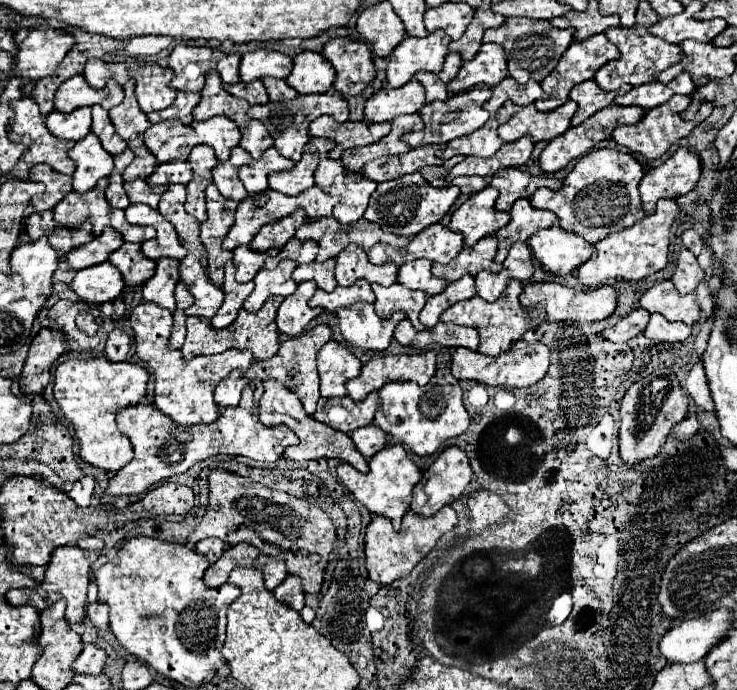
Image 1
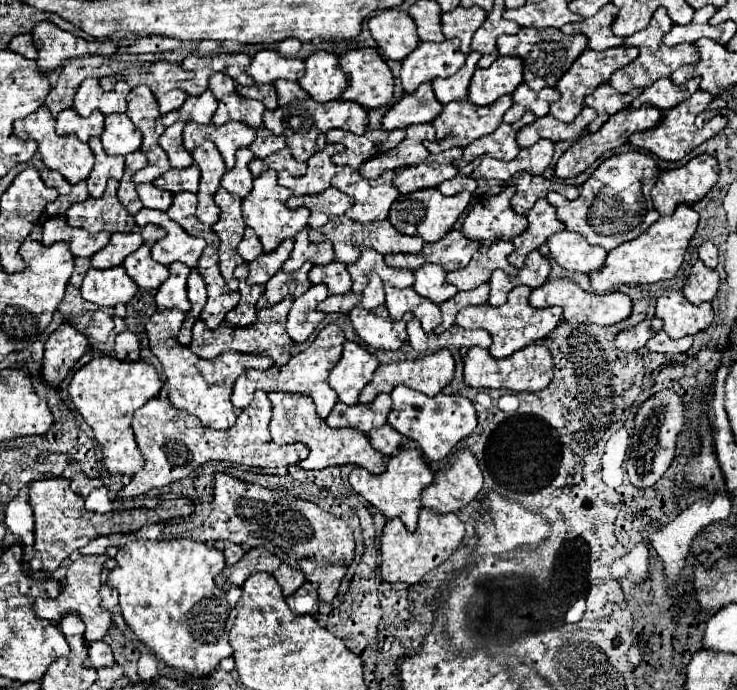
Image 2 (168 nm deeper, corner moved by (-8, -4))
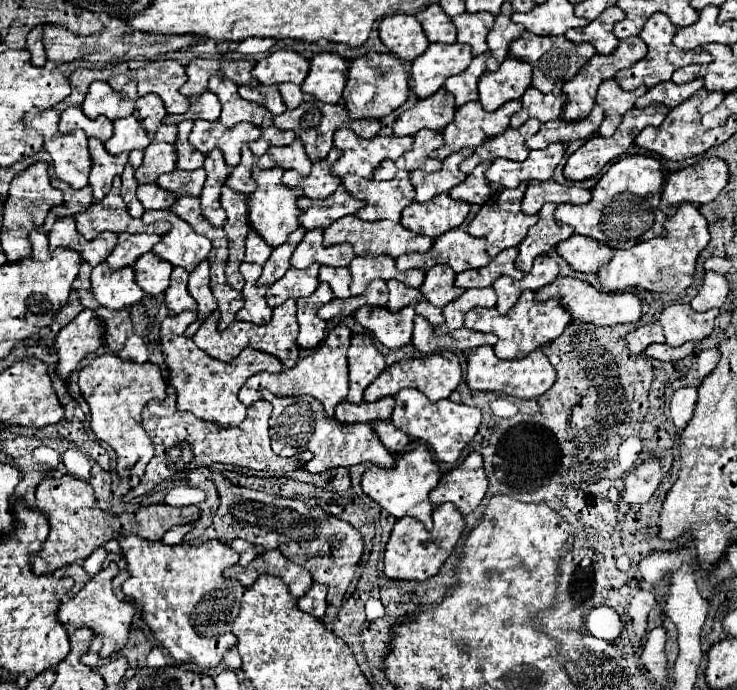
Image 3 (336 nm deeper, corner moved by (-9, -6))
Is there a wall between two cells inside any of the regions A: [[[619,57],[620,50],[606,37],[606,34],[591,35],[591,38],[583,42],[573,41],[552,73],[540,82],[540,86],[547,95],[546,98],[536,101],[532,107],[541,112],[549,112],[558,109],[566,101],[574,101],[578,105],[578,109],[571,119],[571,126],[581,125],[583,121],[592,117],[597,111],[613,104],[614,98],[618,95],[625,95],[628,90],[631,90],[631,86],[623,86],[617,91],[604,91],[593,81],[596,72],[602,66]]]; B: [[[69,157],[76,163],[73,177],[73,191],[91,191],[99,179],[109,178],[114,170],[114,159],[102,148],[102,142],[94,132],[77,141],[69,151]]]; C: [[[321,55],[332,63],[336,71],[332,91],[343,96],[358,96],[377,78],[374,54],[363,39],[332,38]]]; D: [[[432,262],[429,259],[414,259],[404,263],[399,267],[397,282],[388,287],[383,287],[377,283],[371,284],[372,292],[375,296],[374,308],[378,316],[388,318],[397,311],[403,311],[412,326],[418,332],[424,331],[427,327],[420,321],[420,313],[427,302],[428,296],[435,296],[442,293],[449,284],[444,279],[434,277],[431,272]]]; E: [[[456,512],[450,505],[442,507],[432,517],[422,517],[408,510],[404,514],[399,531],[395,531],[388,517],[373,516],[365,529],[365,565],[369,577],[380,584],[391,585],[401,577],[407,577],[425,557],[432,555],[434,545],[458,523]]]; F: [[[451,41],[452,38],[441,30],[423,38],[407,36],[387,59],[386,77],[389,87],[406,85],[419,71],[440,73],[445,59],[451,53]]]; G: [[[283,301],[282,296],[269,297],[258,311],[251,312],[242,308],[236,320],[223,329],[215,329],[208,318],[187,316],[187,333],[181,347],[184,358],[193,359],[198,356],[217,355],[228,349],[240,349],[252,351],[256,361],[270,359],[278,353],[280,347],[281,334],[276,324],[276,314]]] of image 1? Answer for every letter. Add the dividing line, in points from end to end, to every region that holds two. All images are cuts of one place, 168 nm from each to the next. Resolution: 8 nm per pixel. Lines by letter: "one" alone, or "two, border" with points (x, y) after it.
A: two, border (592, 80), (584, 80), (576, 84), (568, 94), (569, 99)
B: one
C: one
D: two, border (397, 282), (412, 289), (419, 289), (427, 296)
E: one
F: one
G: one

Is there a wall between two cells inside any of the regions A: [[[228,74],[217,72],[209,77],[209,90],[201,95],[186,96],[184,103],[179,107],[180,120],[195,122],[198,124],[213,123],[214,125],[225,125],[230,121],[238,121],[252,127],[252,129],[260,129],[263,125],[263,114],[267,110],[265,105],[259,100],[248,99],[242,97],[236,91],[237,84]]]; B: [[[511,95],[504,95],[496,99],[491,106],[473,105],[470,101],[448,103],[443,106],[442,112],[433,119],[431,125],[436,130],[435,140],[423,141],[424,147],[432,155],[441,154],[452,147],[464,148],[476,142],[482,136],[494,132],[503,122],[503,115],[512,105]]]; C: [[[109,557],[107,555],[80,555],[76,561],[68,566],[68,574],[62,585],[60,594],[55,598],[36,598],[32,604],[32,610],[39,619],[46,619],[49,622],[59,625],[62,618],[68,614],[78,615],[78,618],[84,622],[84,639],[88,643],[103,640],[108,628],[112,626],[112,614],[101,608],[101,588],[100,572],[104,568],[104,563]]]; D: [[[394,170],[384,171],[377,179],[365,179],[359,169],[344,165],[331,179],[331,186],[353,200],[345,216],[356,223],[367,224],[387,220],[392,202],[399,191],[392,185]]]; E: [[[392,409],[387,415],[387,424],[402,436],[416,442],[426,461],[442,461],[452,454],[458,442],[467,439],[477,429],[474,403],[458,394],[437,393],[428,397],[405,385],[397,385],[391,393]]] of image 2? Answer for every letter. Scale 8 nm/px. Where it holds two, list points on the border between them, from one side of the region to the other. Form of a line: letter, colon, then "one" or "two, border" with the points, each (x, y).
A: two, border (209, 89), (216, 102), (216, 108), (211, 116), (211, 121)
B: one
C: one
D: one
E: one

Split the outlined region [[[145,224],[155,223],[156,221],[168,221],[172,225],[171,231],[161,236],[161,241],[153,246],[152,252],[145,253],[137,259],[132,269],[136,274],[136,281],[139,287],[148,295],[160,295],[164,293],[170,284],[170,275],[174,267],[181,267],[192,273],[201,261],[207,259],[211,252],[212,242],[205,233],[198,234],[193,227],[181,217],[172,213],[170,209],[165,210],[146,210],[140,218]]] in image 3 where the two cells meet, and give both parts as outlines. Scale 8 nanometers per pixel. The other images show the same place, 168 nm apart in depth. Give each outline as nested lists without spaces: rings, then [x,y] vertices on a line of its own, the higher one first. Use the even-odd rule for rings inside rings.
[[[170,209],[146,210],[140,219],[145,224],[164,220],[172,225],[171,231],[161,236],[161,241],[153,246],[152,252],[174,267],[181,267],[191,274],[211,252],[212,242],[205,233],[196,233],[189,222]]]
[[[153,252],[145,253],[132,266],[137,284],[148,295],[160,295],[167,290],[173,268],[173,265],[162,261]]]

